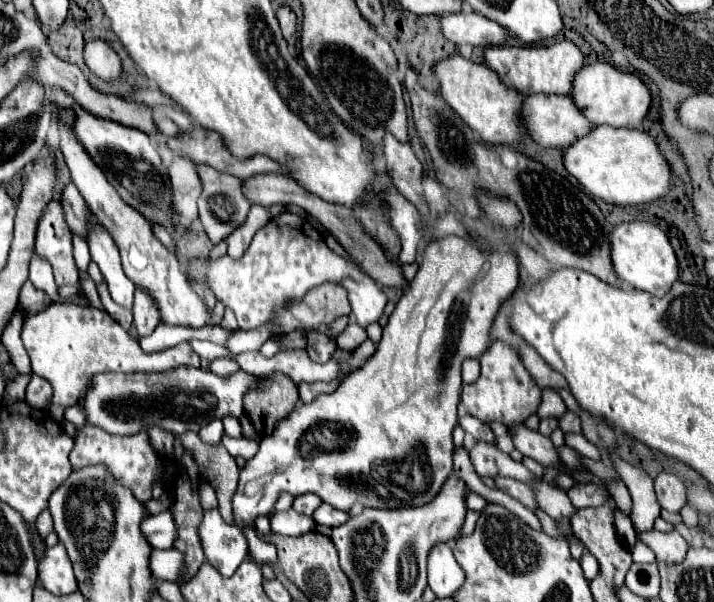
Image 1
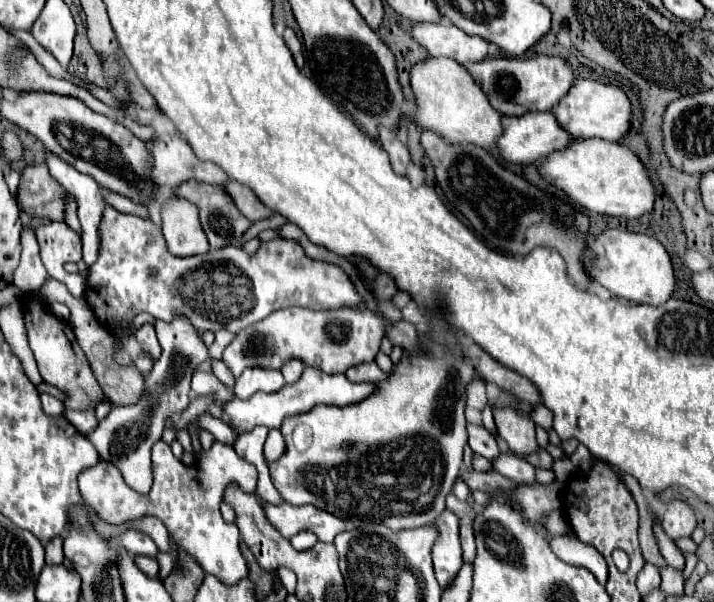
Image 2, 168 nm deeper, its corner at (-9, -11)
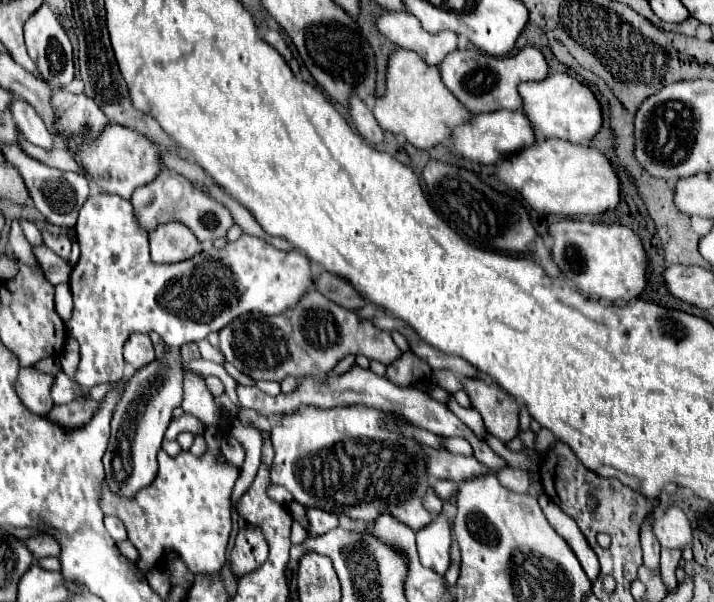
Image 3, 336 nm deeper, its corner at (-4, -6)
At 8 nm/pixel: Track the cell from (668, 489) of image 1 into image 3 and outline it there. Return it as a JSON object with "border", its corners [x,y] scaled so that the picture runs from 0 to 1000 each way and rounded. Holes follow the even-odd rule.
{"border":[[[937,841],[915,874],[915,884],[929,910],[957,910],[968,900],[965,860],[951,841]]]}

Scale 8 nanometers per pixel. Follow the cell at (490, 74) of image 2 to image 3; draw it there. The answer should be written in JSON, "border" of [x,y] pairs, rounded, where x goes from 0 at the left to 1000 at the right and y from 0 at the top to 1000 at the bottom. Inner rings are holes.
{"border":[[[735,76],[718,93],[682,93],[671,83],[646,80],[620,100],[615,106],[615,116],[623,143],[643,163],[643,169],[648,169],[665,189],[693,186],[702,179],[730,183],[732,169],[724,153],[724,143],[741,133],[763,133],[769,123],[763,93],[746,76]]]}

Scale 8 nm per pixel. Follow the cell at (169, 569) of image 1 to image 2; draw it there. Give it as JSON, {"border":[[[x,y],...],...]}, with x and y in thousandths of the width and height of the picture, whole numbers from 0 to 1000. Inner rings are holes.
{"border":[[[193,922],[190,925],[190,935],[193,942],[199,942],[199,949],[204,955],[213,955],[213,958],[221,958],[221,932],[216,925],[204,925],[204,922]]]}

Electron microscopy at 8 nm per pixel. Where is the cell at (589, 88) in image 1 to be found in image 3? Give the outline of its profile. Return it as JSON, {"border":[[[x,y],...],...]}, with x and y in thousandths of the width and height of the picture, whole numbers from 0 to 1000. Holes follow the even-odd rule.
{"border":[[[772,120],[758,136],[732,136],[727,140],[727,156],[732,163],[732,186],[744,199],[752,229],[786,229],[822,239],[845,209],[845,183],[836,159],[791,120]]]}

